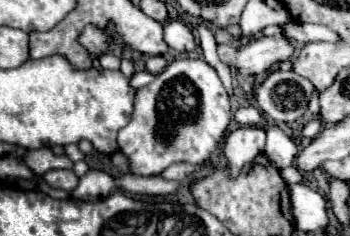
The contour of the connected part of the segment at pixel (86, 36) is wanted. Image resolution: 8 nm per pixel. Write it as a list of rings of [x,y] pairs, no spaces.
[[[86,26],[78,34],[78,42],[86,48],[90,58],[100,58],[102,54],[106,54],[112,48],[110,36],[106,34],[106,30],[102,30],[98,26]]]

